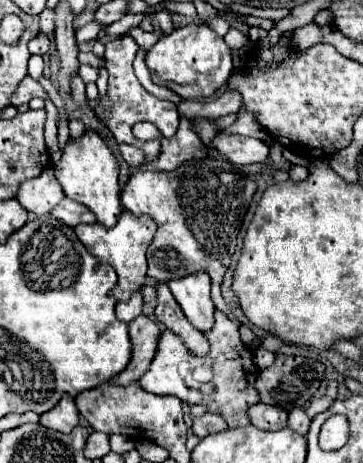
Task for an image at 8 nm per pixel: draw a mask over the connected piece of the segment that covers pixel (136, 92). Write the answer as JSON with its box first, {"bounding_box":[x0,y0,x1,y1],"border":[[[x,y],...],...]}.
{"bounding_box":[103,35,179,163],"border":[[[121,35],[121,37],[117,37],[117,39],[113,39],[105,45],[105,69],[109,71],[107,97],[109,97],[109,103],[111,103],[111,111],[109,111],[109,115],[103,115],[103,119],[105,119],[107,129],[115,135],[117,143],[129,143],[129,145],[143,149],[145,155],[147,155],[147,163],[151,163],[161,153],[161,141],[159,139],[139,141],[137,137],[131,135],[133,125],[139,123],[139,121],[149,121],[159,129],[159,133],[163,137],[169,139],[169,137],[175,135],[175,131],[179,127],[179,111],[177,111],[177,105],[173,101],[157,99],[155,95],[151,95],[149,91],[143,89],[143,85],[139,83],[139,79],[133,73],[133,59],[135,59],[137,49],[139,49],[139,45],[129,35]]]}

